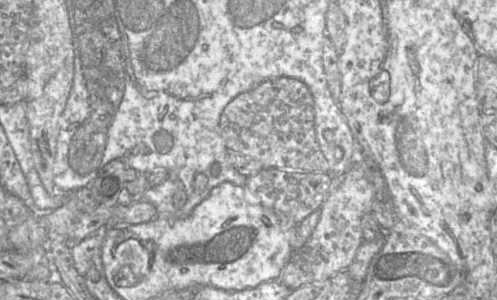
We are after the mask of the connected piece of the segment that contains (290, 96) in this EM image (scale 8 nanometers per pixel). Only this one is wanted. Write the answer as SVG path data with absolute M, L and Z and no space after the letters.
M277 77L232 99L221 114L221 132L227 150L257 160L264 168L327 173L329 164L316 138L314 118L314 100L306 84Z

